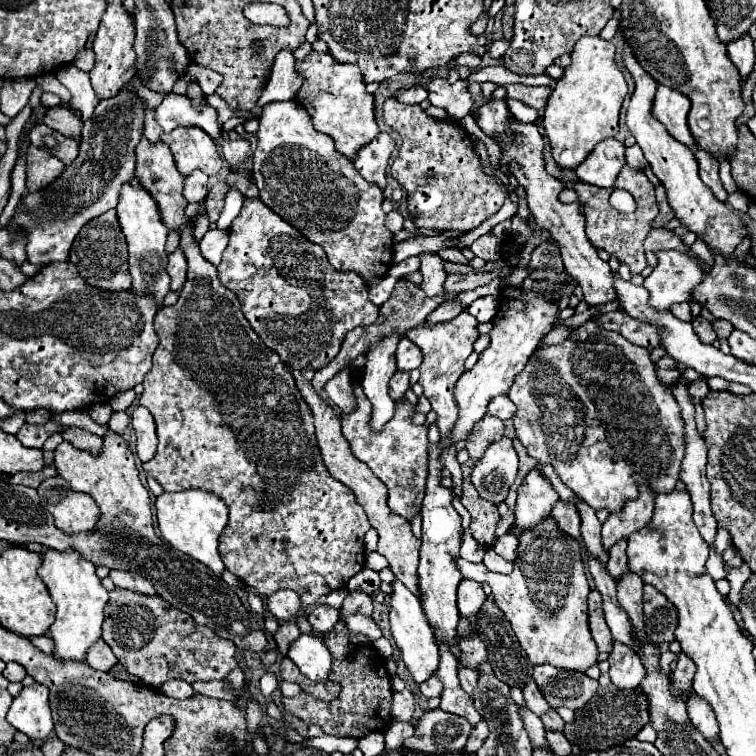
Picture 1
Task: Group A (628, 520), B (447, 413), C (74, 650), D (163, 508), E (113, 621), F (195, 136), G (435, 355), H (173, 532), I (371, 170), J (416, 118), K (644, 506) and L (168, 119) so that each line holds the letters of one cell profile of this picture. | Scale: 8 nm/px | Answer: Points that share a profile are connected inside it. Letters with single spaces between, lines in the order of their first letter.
A K
B G
C
D H
E
F
I
J
L

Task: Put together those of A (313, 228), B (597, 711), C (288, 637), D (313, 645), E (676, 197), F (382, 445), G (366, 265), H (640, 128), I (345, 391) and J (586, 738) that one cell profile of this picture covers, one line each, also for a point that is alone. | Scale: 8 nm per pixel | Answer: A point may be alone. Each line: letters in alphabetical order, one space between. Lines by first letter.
A G
B J
C
D
E H
F
I

